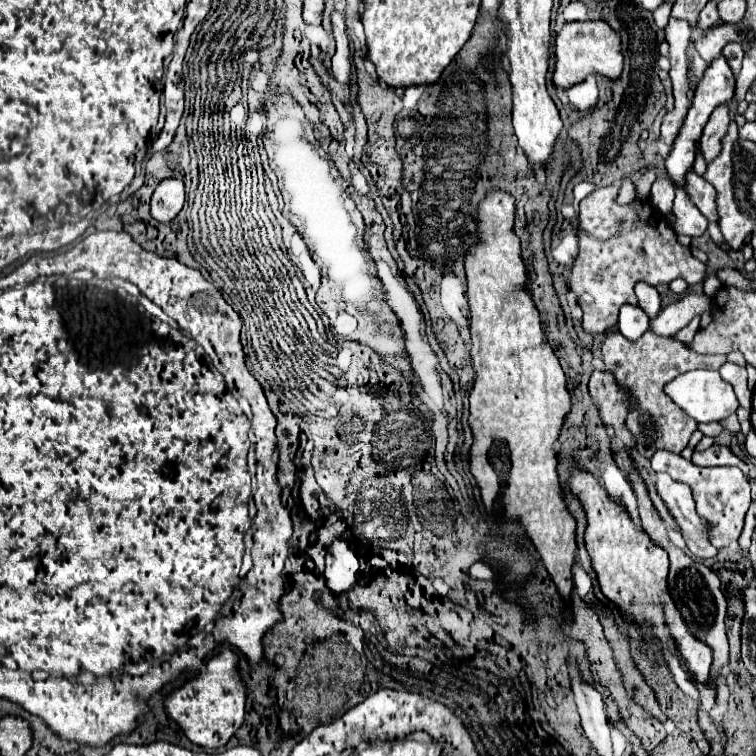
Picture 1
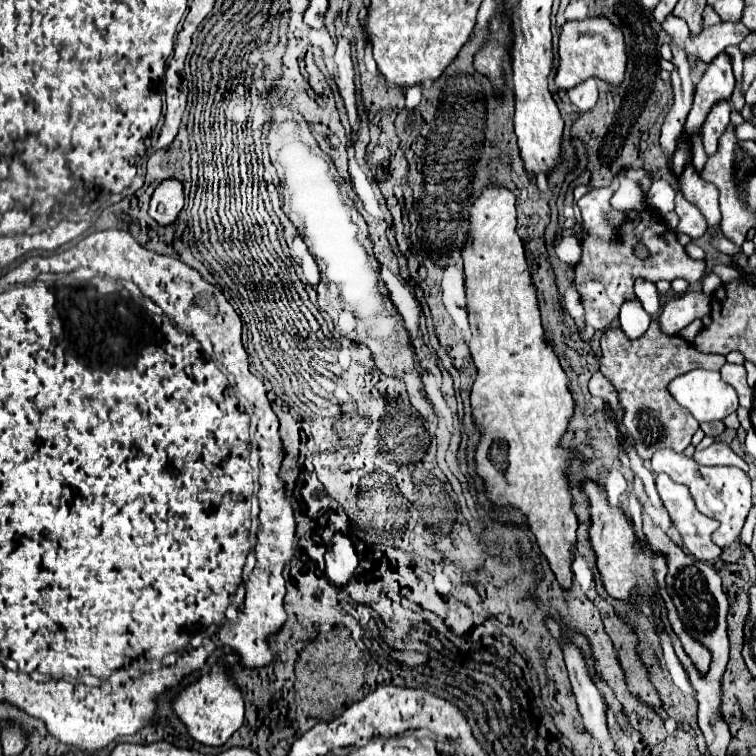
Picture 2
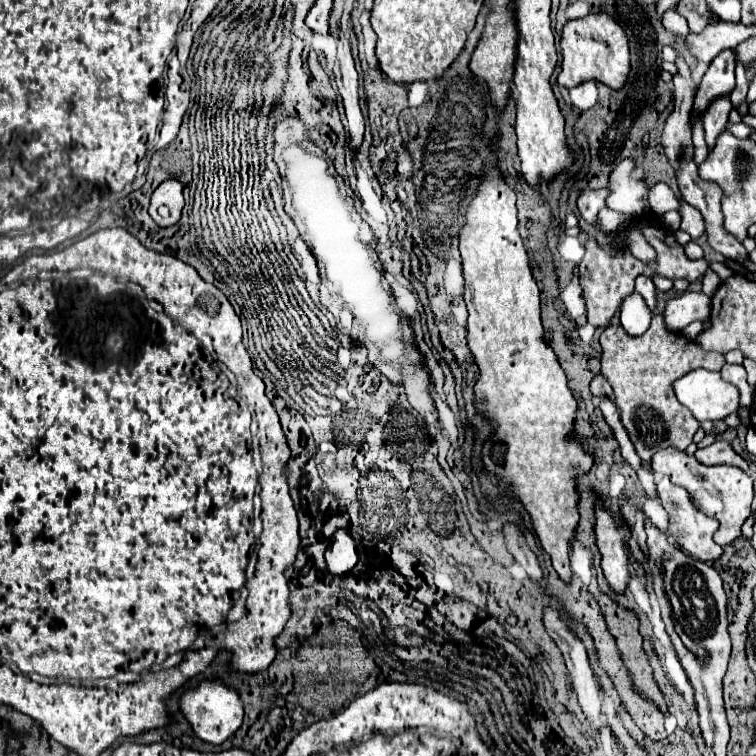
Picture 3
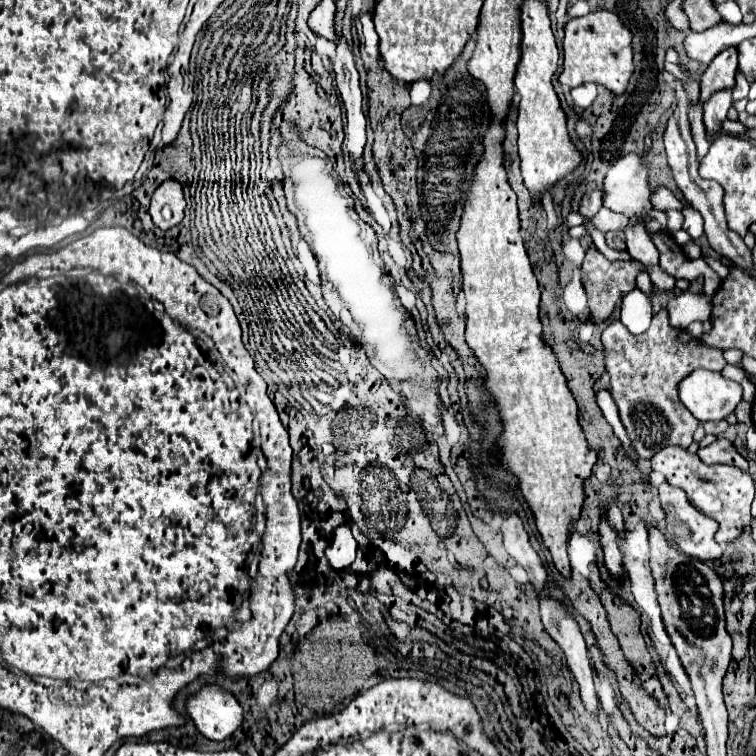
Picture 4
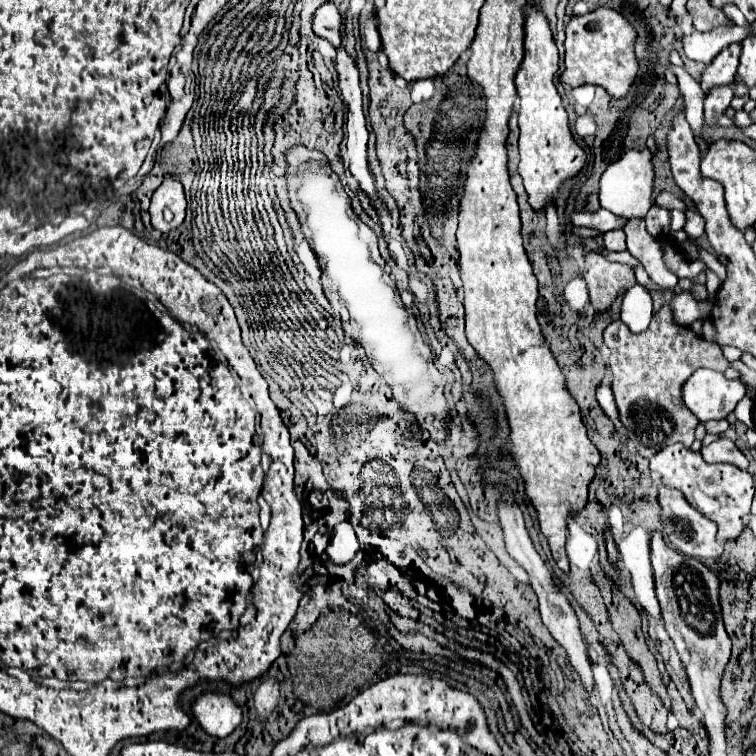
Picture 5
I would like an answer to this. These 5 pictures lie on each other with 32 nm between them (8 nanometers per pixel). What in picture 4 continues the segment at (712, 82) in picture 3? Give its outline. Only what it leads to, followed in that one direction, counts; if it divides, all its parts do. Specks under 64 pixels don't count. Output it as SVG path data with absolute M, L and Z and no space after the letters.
M730 46L722 50L706 68L700 80L702 88L702 102L716 90L720 88L732 88L734 86L734 76L738 68L738 48Z

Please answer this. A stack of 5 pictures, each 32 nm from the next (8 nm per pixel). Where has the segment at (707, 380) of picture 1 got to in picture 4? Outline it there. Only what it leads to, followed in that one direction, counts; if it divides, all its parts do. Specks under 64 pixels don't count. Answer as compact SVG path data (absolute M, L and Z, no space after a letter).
M696 370L692 372L692 376L684 378L680 382L680 400L682 404L688 406L688 410L700 420L700 422L708 422L708 420L722 420L728 414L734 412L734 408L738 406L738 402L742 400L742 386L738 382L726 380L720 372L712 372L712 370Z

